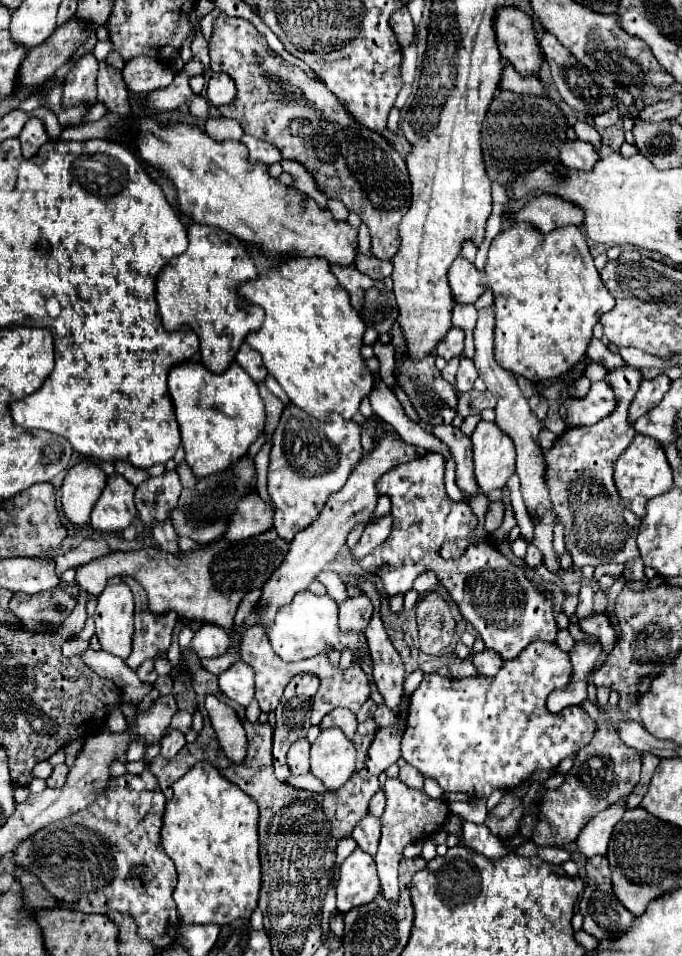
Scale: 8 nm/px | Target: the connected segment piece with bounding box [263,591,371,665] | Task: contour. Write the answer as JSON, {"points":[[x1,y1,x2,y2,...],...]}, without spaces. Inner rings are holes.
{"points":[[305,591,305,593,299,593,289,605,285,605,285,609,279,609,273,625,263,625,263,629,267,631,277,655,283,657,285,661,301,661,301,659,315,657,319,653,329,653,329,651,343,653,345,649,349,649,349,651,353,651,355,663,361,665,361,659,371,655,367,637,363,631,361,633,343,631,339,627,339,615,337,615,339,609,337,607,339,605,329,595,317,597,311,591]]}

